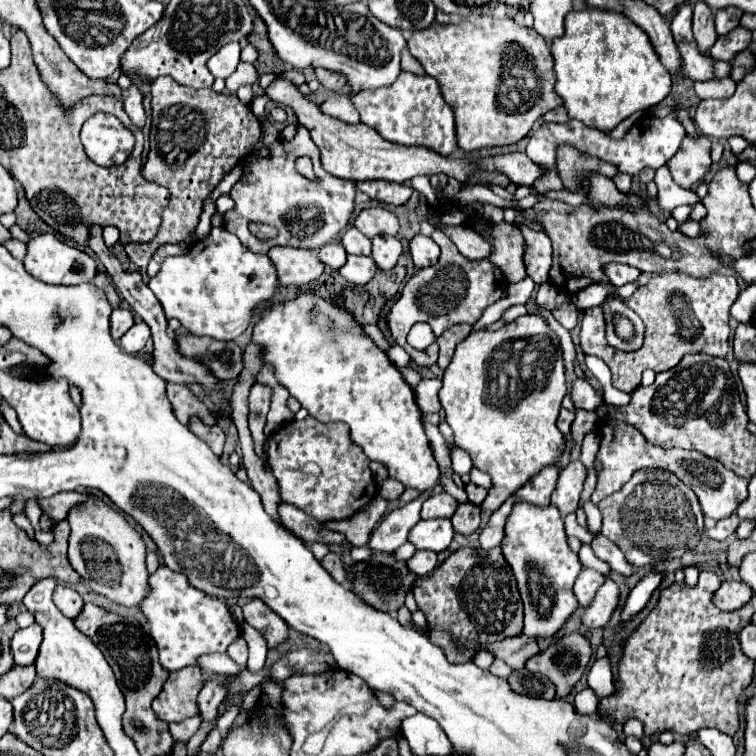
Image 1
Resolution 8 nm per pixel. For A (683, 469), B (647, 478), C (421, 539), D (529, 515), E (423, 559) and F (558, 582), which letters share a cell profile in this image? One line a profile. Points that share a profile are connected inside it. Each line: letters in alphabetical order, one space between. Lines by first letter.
A
B
C
D F
E

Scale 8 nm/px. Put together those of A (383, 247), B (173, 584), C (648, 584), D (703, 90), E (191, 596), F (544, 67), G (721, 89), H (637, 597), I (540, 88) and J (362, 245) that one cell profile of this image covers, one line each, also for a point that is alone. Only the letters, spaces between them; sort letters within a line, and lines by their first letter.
A
B E
C H
D G
F I
J

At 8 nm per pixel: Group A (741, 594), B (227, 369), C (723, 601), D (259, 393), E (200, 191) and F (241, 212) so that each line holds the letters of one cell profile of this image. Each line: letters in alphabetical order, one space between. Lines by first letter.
A C
B
D
E
F

